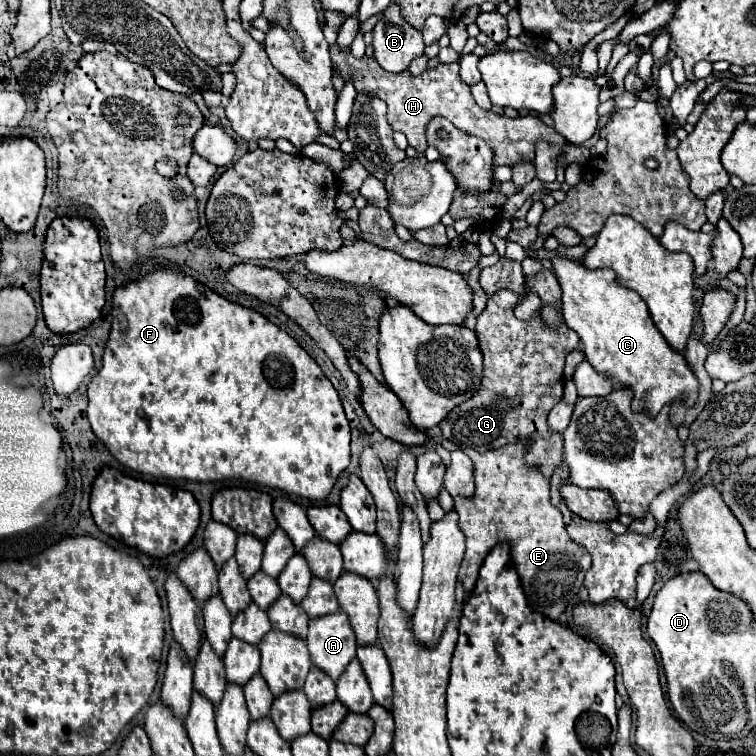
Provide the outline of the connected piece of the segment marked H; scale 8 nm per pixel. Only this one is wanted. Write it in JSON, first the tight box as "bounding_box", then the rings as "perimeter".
{"bounding_box":[330,45,568,167],"perimeter":[[[330,45],[330,55],[336,57],[336,63],[332,65],[344,81],[352,81],[354,77],[354,87],[356,93],[368,95],[368,97],[378,97],[386,101],[388,113],[386,119],[392,125],[394,131],[402,131],[408,137],[408,145],[414,147],[418,153],[424,153],[428,143],[426,143],[426,127],[434,117],[446,117],[450,119],[460,131],[486,139],[488,147],[494,151],[494,167],[498,165],[512,165],[522,159],[534,159],[534,145],[536,141],[544,139],[548,143],[556,145],[566,145],[568,141],[556,133],[552,127],[544,125],[538,117],[526,115],[526,117],[508,117],[504,113],[494,113],[486,111],[476,105],[470,87],[460,79],[458,75],[458,65],[450,63],[444,65],[440,63],[434,69],[426,69],[422,75],[412,75],[410,71],[402,71],[398,75],[384,71],[374,57],[362,57],[356,59],[350,53],[350,47],[340,47],[340,45]]]}

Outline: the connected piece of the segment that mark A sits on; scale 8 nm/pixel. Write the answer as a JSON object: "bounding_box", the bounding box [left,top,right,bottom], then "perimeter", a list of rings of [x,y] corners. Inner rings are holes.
{"bounding_box":[306,611,356,681],"perimeter":[[[344,611],[310,619],[306,643],[312,663],[328,673],[334,681],[356,657],[356,635]]]}

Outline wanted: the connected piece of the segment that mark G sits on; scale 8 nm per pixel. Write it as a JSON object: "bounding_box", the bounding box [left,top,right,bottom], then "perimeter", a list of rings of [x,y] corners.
{"bounding_box":[440,269,580,471],"perimeter":[[[540,269],[536,275],[526,277],[524,287],[524,295],[516,295],[514,291],[496,291],[496,295],[488,299],[484,311],[476,317],[474,331],[484,355],[484,379],[472,399],[460,403],[460,407],[448,413],[448,419],[440,423],[440,429],[444,439],[456,443],[458,447],[460,443],[462,447],[472,447],[478,453],[532,439],[526,461],[550,471],[562,463],[564,437],[562,433],[552,431],[546,419],[550,409],[562,401],[564,359],[578,347],[580,339],[564,323],[558,327],[544,325],[540,311],[536,311],[530,321],[520,321],[514,315],[516,305],[522,303],[530,291],[540,297],[542,307],[560,305],[562,291],[550,269]]]}

